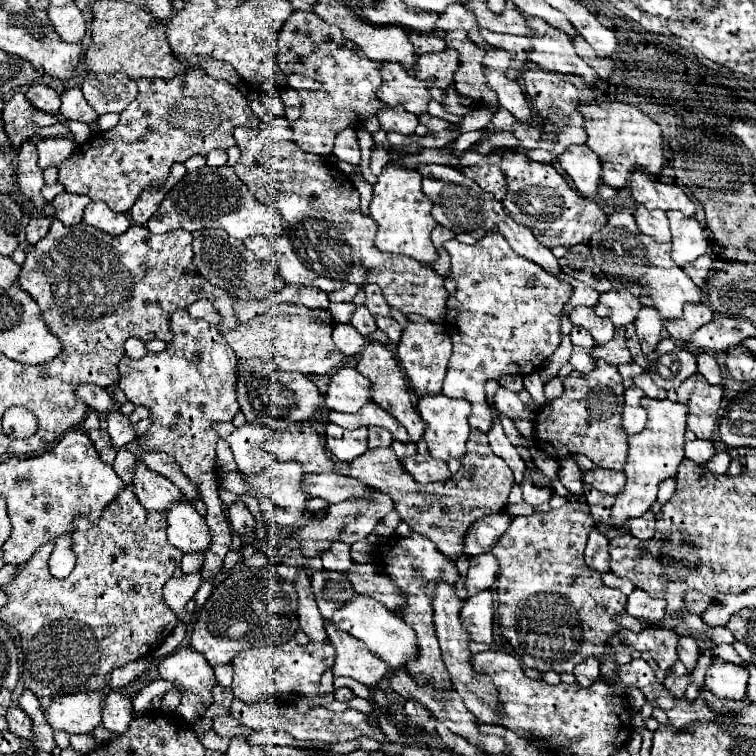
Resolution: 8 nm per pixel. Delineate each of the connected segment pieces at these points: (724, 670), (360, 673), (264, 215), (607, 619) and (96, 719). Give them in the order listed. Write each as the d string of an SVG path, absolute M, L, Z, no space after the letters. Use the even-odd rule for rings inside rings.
M715 658L705 672L703 688L715 694L717 698L743 700L745 686L747 686L747 670L739 664L731 664L721 658Z
M331 624L325 626L329 642L335 646L335 664L333 674L335 676L347 676L353 678L367 688L377 688L379 682L389 672L389 666L379 660L379 656L371 654L367 646L361 640L355 640L351 634L341 632L337 628L331 628Z
M205 166L199 172L187 172L163 198L159 210L149 218L147 228L153 234L171 232L177 228L195 232L205 228L221 228L229 236L245 240L249 236L267 236L277 238L281 236L281 216L273 206L265 206L253 198L249 188L239 180L231 166L211 168Z
M561 506L559 510L549 510L543 514L531 516L517 516L513 518L507 534L499 540L499 544L491 550L499 564L499 578L497 578L497 618L503 638L513 646L521 662L529 668L539 672L573 672L573 668L589 656L601 658L605 652L603 638L611 638L621 626L613 622L613 616L625 610L627 596L615 588L607 588L601 576L585 566L583 552L587 544L587 536L593 530L593 520L587 512L577 510L573 506ZM523 622L559 622L559 636L537 634L521 630L519 624Z
M103 692L55 696L45 710L47 724L53 730L61 730L67 734L91 734L93 728L101 724L103 698Z

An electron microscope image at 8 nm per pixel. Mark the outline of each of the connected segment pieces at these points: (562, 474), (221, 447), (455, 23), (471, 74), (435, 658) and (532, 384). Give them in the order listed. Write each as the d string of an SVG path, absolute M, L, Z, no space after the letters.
M567 458L567 460L561 460L561 470L559 470L559 480L561 484L569 490L569 494L575 494L575 496L581 496L583 492L583 480L581 480L581 470L579 466L575 464L573 458Z
M225 440L217 442L217 470L223 472L223 474L231 472L231 470L237 470L235 460L233 460L233 452L231 452L231 448Z
M451 4L451 6L447 6L447 10L439 14L439 20L435 22L435 28L443 30L443 32L461 28L461 30L467 32L467 36L469 36L473 42L481 40L481 36L479 36L479 26L477 26L477 20L475 20L473 12L465 10L461 4Z
M467 36L463 40L447 38L447 44L455 50L459 50L459 68L455 72L455 88L463 96L473 98L477 106L497 100L495 92L485 84L485 76L483 76L481 60L485 56L485 50L481 50L477 44L473 44Z
M411 532L407 538L395 536L389 542L381 542L379 546L375 546L371 550L373 562L383 566L383 574L391 576L391 582L395 586L399 586L399 592L403 592L403 596L407 596L407 604L399 610L393 610L403 622L407 622L411 628L415 628L417 634L417 658L407 662L407 670L413 678L417 678L421 684L425 682L433 682L435 686L443 688L443 690L451 690L451 680L449 680L449 672L441 660L441 650L439 650L439 642L435 636L435 626L433 626L433 592L435 592L435 584L439 582L447 582L451 586L457 584L459 574L453 562L449 562L431 540L427 540L425 536L419 536L417 532Z
M537 372L523 376L523 386L531 394L531 398L537 402L537 406L543 406L547 402L545 396L543 396L543 382L541 382L541 378L539 378Z

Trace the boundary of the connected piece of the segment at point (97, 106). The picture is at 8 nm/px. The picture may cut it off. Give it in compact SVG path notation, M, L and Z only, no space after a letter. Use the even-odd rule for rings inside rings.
M87 74L81 88L85 100L99 116L123 112L137 98L137 82L121 74Z

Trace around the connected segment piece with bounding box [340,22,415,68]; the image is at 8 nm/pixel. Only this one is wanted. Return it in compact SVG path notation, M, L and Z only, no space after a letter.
M344 22L340 28L344 36L356 43L374 62L395 60L407 68L411 68L415 64L413 44L409 42L407 32L400 26L376 28L373 25L357 26L352 24L349 26L347 22Z

